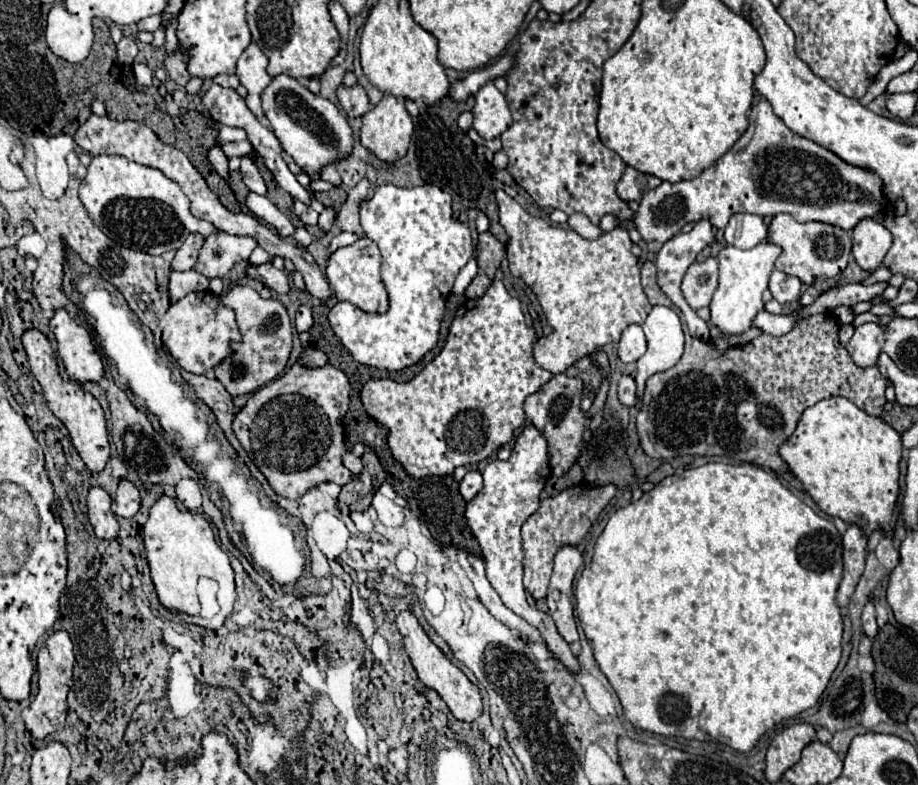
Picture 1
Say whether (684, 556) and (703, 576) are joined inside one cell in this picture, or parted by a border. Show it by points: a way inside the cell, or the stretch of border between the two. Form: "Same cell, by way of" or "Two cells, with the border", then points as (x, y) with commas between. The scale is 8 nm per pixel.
Same cell, by way of (691, 570)

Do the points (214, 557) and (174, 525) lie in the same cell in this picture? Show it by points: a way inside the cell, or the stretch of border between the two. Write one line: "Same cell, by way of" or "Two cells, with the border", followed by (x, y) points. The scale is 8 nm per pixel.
Same cell, by way of (196, 535)

